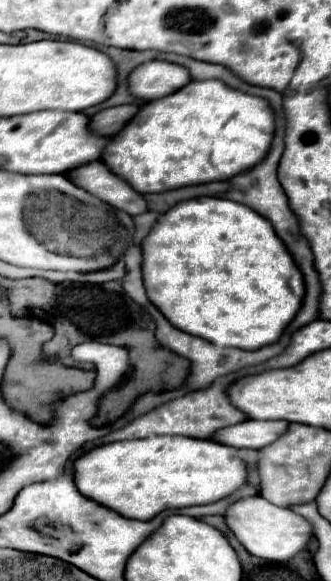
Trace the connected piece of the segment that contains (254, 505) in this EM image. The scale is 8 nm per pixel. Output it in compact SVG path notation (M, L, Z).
M254 495L248 499L238 499L236 503L232 503L226 509L224 519L226 519L228 529L236 535L236 539L244 545L244 549L250 555L264 557L268 561L292 559L296 553L300 553L306 547L308 539L312 537L312 527L304 517L296 515L292 509L276 507L260 495Z

